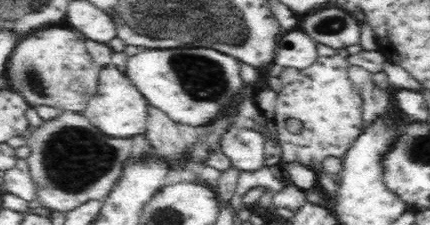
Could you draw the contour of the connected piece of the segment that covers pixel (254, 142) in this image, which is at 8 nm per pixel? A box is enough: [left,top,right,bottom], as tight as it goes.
[222,126,266,171]

